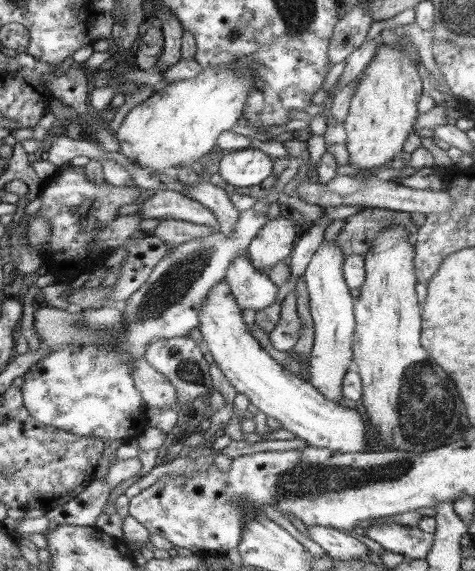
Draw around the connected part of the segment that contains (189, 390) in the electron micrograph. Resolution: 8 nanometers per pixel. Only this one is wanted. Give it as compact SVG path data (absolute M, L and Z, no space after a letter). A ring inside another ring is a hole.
M173 337L173 339L161 339L151 341L144 359L158 373L167 377L173 387L177 390L175 411L192 411L192 402L199 395L208 394L212 391L212 381L209 375L209 363L204 359L203 353L197 343L191 337Z

